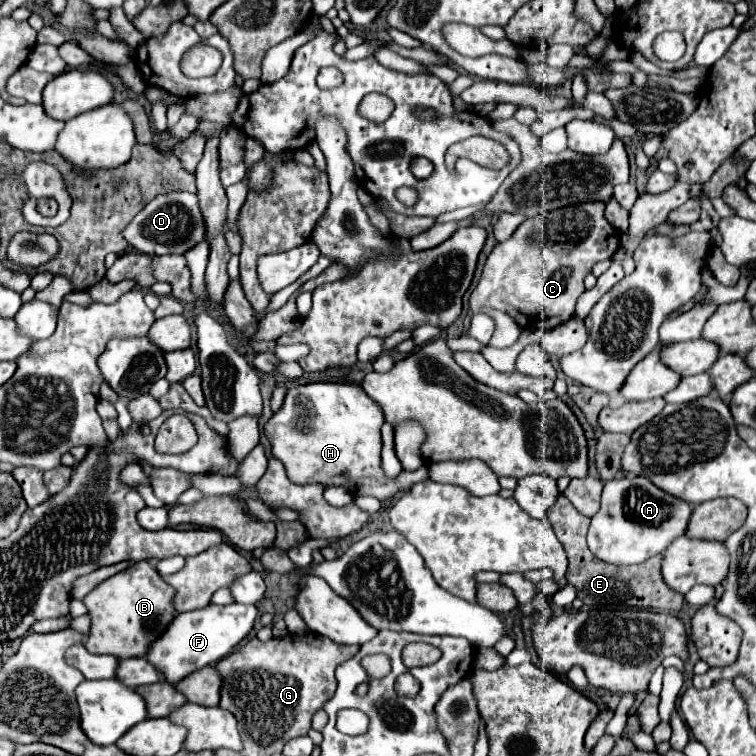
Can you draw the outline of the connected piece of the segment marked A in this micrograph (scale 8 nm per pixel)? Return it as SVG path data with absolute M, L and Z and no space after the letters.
M627 474L623 478L609 480L603 488L601 508L591 518L587 532L589 550L599 560L615 566L641 564L651 556L663 554L675 538L685 534L693 508L693 504L685 504L685 500L677 500L675 496L661 492L661 488L643 476Z

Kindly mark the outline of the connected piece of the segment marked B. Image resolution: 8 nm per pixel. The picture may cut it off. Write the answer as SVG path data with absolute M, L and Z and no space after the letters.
M151 562L131 564L127 570L107 578L83 602L93 620L85 648L93 654L111 654L117 658L145 656L149 646L169 628L175 618L175 588L169 586Z

